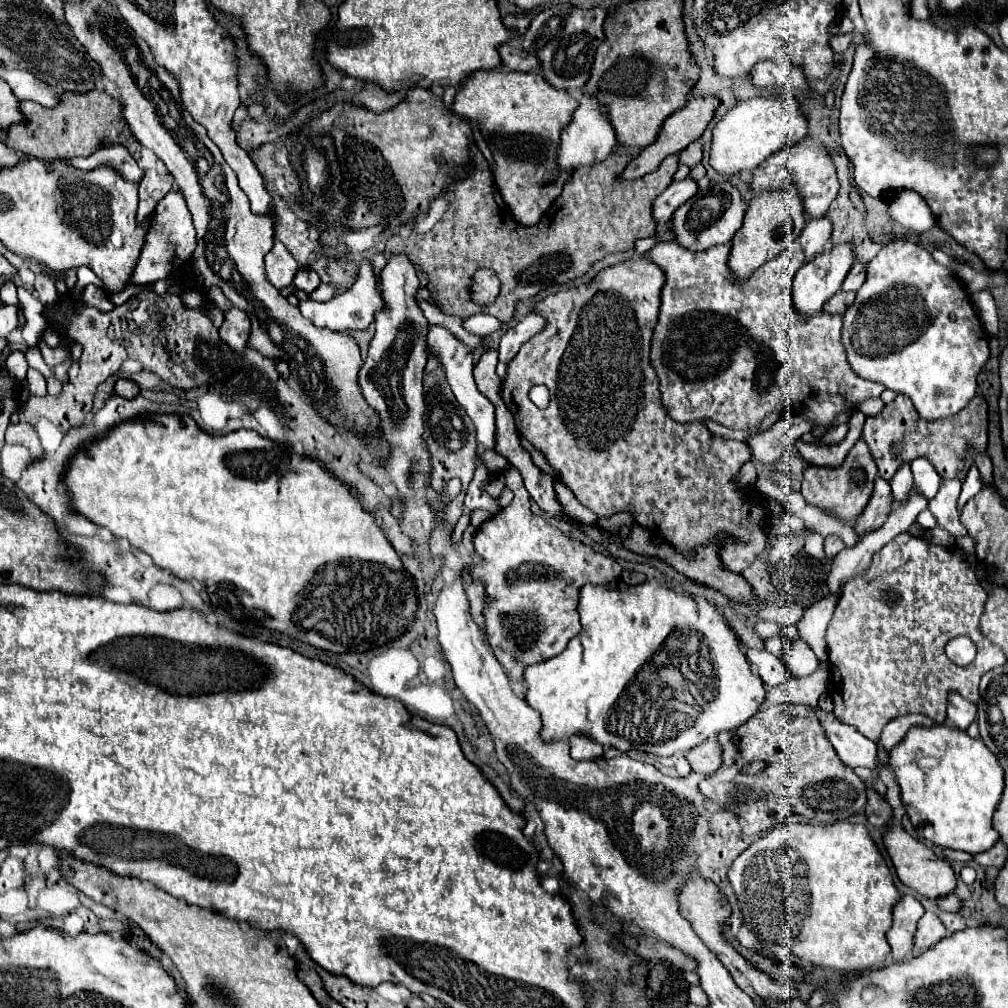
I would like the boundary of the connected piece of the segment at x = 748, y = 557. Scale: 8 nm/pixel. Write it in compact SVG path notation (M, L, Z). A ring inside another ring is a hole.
M638 258L638 260L626 260L620 262L616 266L610 266L602 272L598 272L592 282L576 286L576 288L568 288L562 292L556 292L552 296L546 296L544 300L536 302L532 312L540 314L542 318L546 318L544 328L532 336L528 342L522 344L520 352L514 356L512 362L508 362L506 368L506 378L502 380L502 390L500 390L500 398L506 402L508 410L512 412L516 426L520 430L520 436L526 438L536 450L540 450L548 464L552 466L552 470L556 470L560 474L560 482L570 488L574 492L574 496L580 500L582 506L590 508L598 518L610 518L618 512L630 512L634 516L636 522L640 522L640 526L644 526L646 530L652 530L652 534L658 534L662 540L666 540L670 546L674 546L678 552L682 552L686 558L692 558L696 548L700 546L710 546L714 544L718 548L718 556L722 560L722 566L730 572L742 574L764 550L766 550L766 542L768 542L768 534L764 532L768 516L770 516L770 508L766 506L768 500L764 496L754 496L754 490L750 486L740 486L736 482L740 466L744 462L750 460L750 450L744 442L736 442L736 440L722 440L716 438L708 432L708 428L702 422L690 422L690 424L680 424L672 418L668 418L668 410L664 410L664 404L660 402L660 390L658 390L658 376L654 372L654 368L650 366L650 338L654 332L654 326L658 322L658 308L660 308L660 290L664 286L664 274L658 266L654 266L652 262ZM544 384L550 390L550 404L546 410L536 408L536 404L528 398L528 392L532 386ZM720 534L728 534L732 540L722 538Z

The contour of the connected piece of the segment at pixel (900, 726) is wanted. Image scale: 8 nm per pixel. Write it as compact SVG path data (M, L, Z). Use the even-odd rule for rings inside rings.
M908 714L908 716L900 716L900 718L894 718L892 722L888 722L880 734L880 740L878 740L878 748L884 748L884 750L892 750L902 738L904 734L908 732L910 726L916 726L916 724L922 724L922 726L932 726L934 720L928 718L928 716L922 716L922 714Z

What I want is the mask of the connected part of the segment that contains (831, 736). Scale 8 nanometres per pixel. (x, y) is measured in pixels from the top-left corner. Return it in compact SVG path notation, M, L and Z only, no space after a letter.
M820 706L812 708L816 714L816 720L820 722L824 736L828 742L834 746L836 754L840 760L850 766L866 766L866 768L878 768L878 758L876 758L876 744L862 736L856 728L840 722L832 712L824 712Z

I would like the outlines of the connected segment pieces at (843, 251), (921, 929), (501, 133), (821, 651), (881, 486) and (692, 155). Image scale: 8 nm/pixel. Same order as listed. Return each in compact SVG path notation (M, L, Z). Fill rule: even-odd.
M848 246L826 248L818 258L814 258L812 262L806 262L794 278L796 312L800 312L804 318L812 318L812 316L820 314L822 306L828 302L828 298L832 298L832 294L836 294L840 290L840 284L846 278L852 262L854 262L854 254L852 254L852 248L848 248Z
M926 912L920 918L920 922L918 922L918 930L916 930L916 938L914 938L914 948L920 950L920 952L928 950L936 942L940 942L944 936L946 936L946 930L944 930L942 922L932 912Z
M478 70L468 80L462 82L450 110L462 118L474 120L482 132L488 126L488 138L502 140L502 158L496 160L496 184L502 198L512 208L514 218L522 226L534 226L550 204L560 196L562 186L570 180L570 174L556 174L556 148L560 140L560 130L570 122L572 112L578 102L566 92L552 88L538 72L510 72L510 70Z
M832 594L824 596L822 600L814 602L810 608L806 608L802 620L798 622L800 638L810 644L810 648L814 650L818 660L826 660L824 632L826 632L826 626L830 622L830 618L832 618L836 602L838 602L836 596L832 596Z
M876 478L874 494L872 494L868 506L864 508L862 516L854 524L854 530L856 530L858 538L868 534L870 530L878 530L886 522L888 514L890 514L890 508L892 508L890 484L884 478Z
M696 140L696 142L692 142L682 154L680 154L680 164L684 164L684 166L688 166L688 168L694 168L698 162L702 160L702 146L700 146L700 140Z

